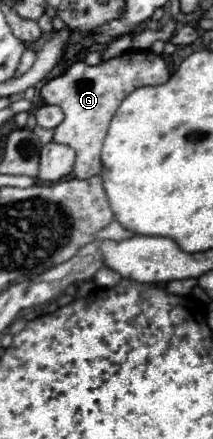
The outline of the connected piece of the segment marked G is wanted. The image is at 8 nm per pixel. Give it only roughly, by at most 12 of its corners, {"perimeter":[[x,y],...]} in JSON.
{"perimeter":[[152,51],[94,67],[78,59],[42,85],[64,121],[54,141],[76,151],[76,179],[102,173],[102,143],[126,95],[162,85]]}

